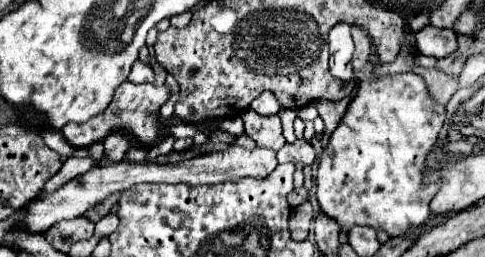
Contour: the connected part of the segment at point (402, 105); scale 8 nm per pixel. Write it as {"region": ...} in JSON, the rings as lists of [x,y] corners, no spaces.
{"region":[[[351,27],[351,35],[355,41],[355,53],[351,59],[355,77],[359,81],[357,95],[349,105],[345,117],[333,131],[327,149],[321,153],[319,169],[317,169],[317,201],[321,211],[335,219],[341,229],[351,229],[355,225],[367,225],[373,229],[385,231],[389,237],[397,235],[413,235],[419,227],[423,227],[429,217],[429,203],[431,195],[435,193],[437,183],[423,185],[423,171],[425,171],[425,157],[433,149],[439,131],[445,121],[445,107],[437,105],[425,87],[425,81],[415,73],[401,73],[401,75],[387,75],[387,77],[373,77],[375,63],[371,61],[373,45],[369,35],[359,29]]]}

